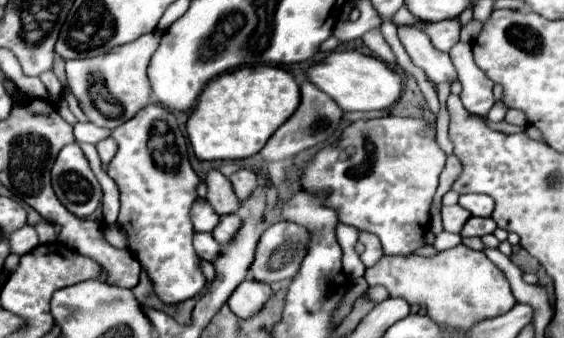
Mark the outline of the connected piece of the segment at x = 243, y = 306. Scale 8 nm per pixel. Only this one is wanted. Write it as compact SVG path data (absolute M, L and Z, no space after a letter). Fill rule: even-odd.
M246 278L242 280L242 284L238 284L236 292L232 292L228 306L236 316L250 318L262 310L262 306L270 298L270 292L272 290L268 284L260 284L260 280Z

